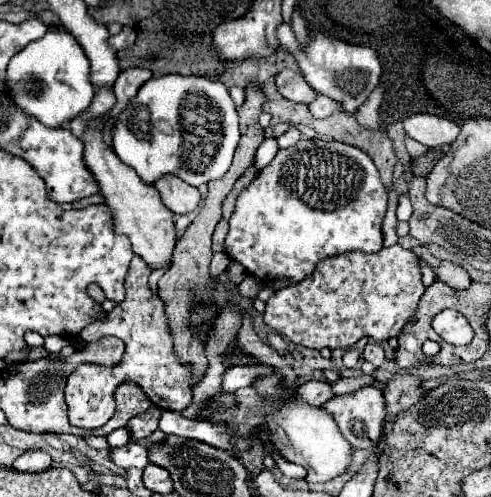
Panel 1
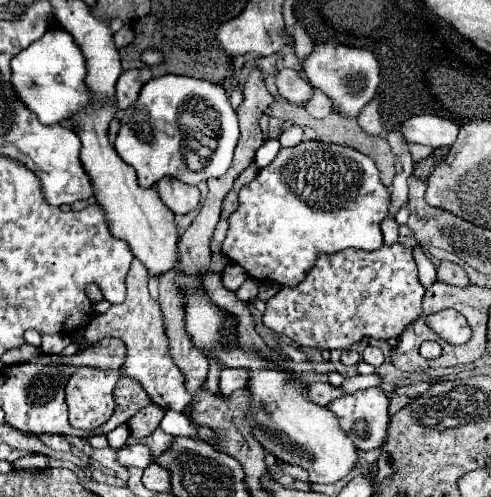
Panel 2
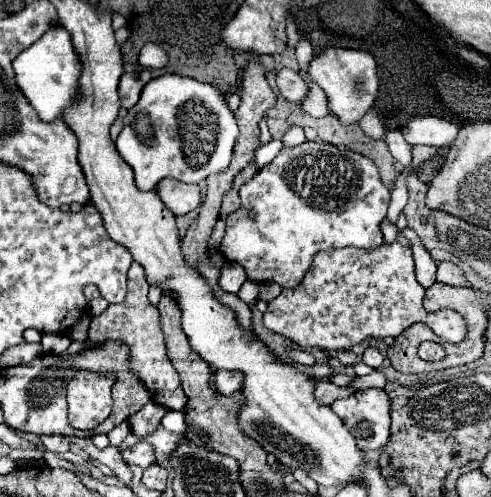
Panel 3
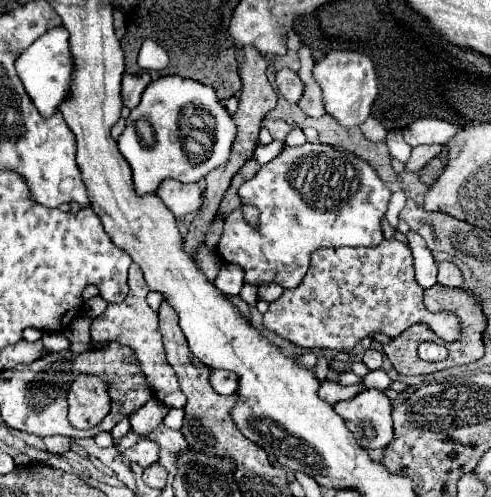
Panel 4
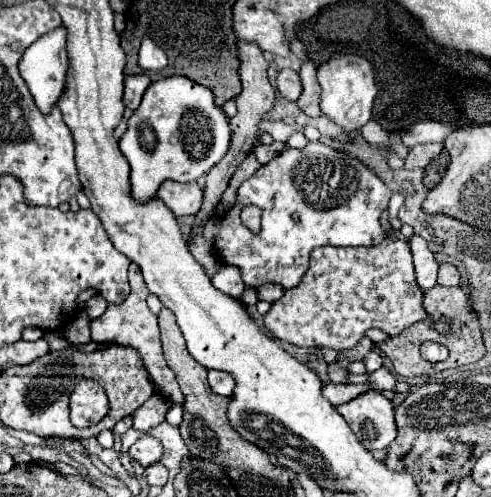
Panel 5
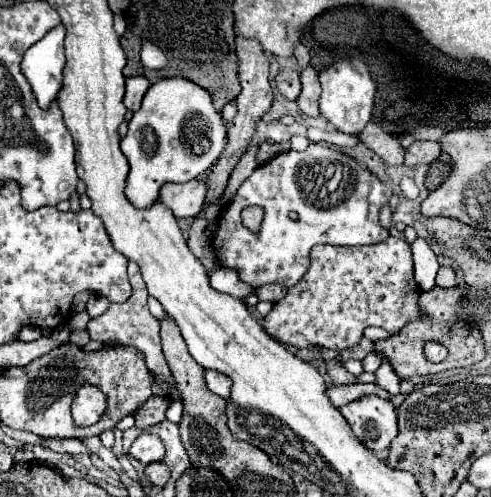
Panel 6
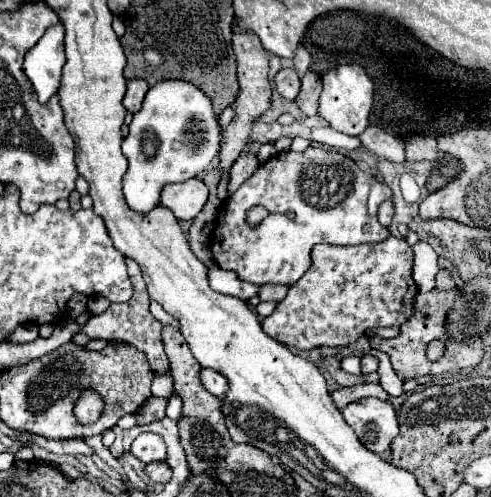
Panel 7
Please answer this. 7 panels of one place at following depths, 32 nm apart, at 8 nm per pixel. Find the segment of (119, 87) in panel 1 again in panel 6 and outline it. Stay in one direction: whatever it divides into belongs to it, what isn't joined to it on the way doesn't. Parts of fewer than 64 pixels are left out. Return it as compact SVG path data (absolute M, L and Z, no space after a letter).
M132 76L126 78L126 94L124 94L124 106L132 112L136 112L140 108L140 102L148 90L150 82L144 76Z

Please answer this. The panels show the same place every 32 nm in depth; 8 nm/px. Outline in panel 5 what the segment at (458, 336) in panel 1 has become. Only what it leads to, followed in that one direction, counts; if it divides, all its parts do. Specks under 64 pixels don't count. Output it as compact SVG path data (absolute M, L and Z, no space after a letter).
M388 236L388 238L386 238L382 244L378 244L378 246L358 246L358 248L334 248L334 246L324 246L324 248L316 248L316 250L312 252L312 256L310 256L310 268L308 268L308 272L304 274L302 282L300 282L296 288L286 290L284 296L282 296L280 300L272 302L272 308L264 314L264 326L266 326L266 330L268 330L270 334L274 334L276 338L286 340L286 342L290 342L290 344L294 344L294 346L304 346L304 348L332 348L332 350L336 350L336 352L354 348L354 346L366 336L366 332L368 332L370 328L380 328L380 330L384 330L388 336L396 336L396 334L400 334L404 328L408 328L408 324L414 324L414 322L420 322L420 320L432 322L432 324L434 324L434 330L440 332L442 336L452 336L452 322L450 322L450 320L446 320L446 318L442 318L442 316L436 318L436 316L432 316L432 314L428 314L428 312L424 310L424 306L422 306L422 288L416 284L416 278L414 278L414 266L412 266L410 246L408 246L408 242L398 240L398 238L394 238L394 236Z

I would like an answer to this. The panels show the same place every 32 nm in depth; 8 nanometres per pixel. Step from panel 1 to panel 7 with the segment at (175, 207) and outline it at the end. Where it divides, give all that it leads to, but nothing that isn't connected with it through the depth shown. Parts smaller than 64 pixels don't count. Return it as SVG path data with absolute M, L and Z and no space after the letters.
M192 178L182 184L166 184L160 204L170 208L178 220L194 220L208 200L208 188L202 180Z

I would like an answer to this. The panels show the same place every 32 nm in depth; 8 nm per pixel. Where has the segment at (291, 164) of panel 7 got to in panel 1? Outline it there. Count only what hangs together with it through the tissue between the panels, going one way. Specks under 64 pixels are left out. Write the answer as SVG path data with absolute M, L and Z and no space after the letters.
M314 138L314 140L300 140L296 142L294 146L286 148L286 150L278 150L278 154L274 156L274 160L262 168L258 172L258 176L240 192L238 200L236 200L236 210L230 218L230 230L226 234L226 242L224 242L224 250L230 258L234 258L236 262L240 262L250 274L254 274L256 278L260 280L274 280L274 278L292 278L294 282L300 282L302 278L306 278L308 274L312 274L316 270L316 264L320 260L326 260L326 258L332 258L332 256L340 256L344 252L350 252L350 250L358 250L358 252L366 252L366 254L372 254L372 252L378 252L382 248L382 220L384 220L384 214L386 214L386 202L388 202L388 192L378 176L378 170L374 166L374 162L366 156L366 152L362 152L360 148L354 148L350 144L344 144L344 142L336 142L336 140L320 140L320 138Z

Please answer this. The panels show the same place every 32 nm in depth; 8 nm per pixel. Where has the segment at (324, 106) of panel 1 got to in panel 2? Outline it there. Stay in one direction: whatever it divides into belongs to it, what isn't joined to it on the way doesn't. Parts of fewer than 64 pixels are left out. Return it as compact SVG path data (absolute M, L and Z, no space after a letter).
M314 90L314 98L308 100L304 106L306 106L306 110L308 110L314 118L326 118L328 114L334 112L332 100L330 100L324 92L320 92L320 90Z

